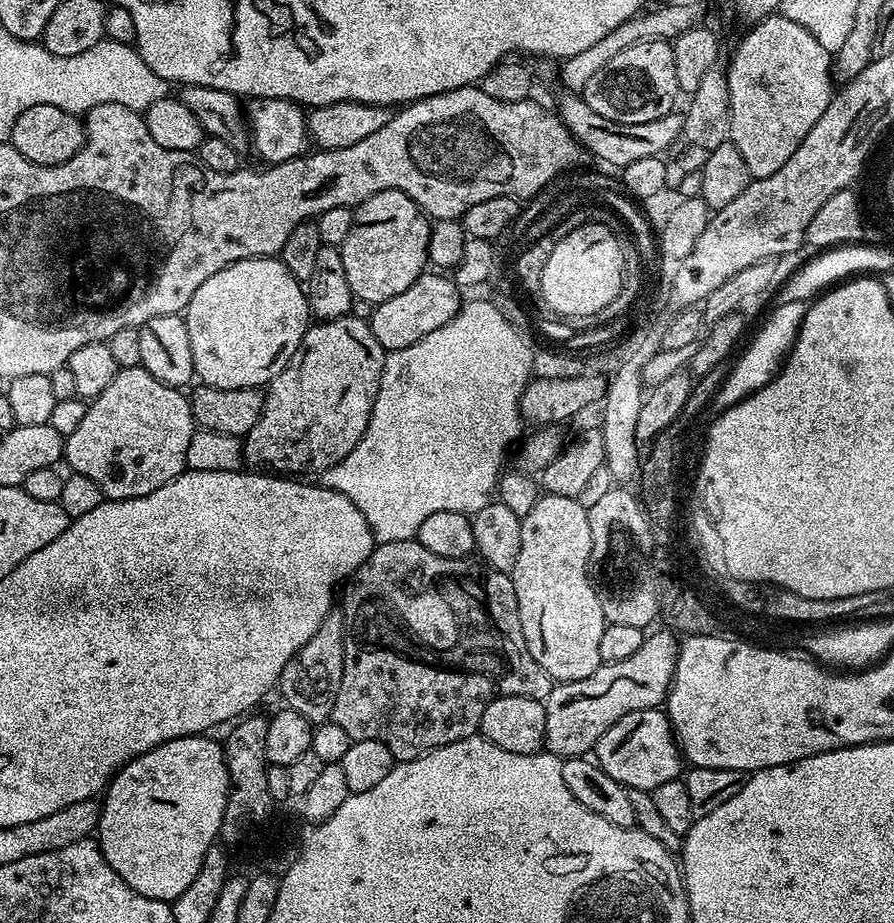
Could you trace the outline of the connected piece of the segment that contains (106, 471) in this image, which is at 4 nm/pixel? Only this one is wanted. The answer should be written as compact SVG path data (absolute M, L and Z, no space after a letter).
M142 367L122 368L114 382L90 401L78 430L65 439L63 459L66 464L68 460L72 472L82 474L97 484L107 499L138 498L158 490L158 486L166 486L166 482L185 471L192 434L197 428L196 421L192 419L189 397L181 389L158 382L158 378Z

